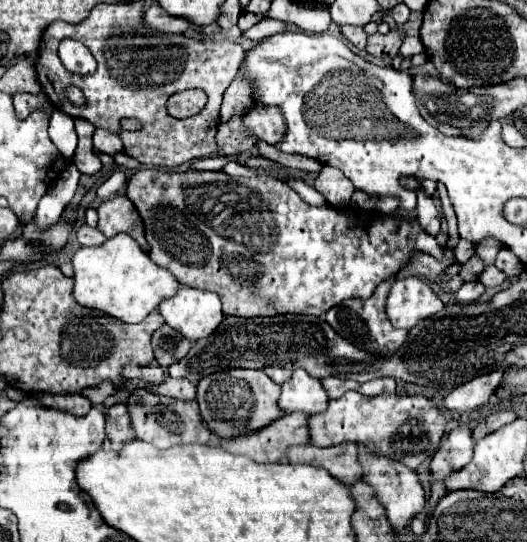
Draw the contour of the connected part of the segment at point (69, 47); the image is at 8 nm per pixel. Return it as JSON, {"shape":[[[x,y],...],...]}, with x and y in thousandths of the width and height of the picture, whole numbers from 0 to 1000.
{"shape":[[[120,72],[120,79],[112,83],[112,109],[127,131],[146,138],[176,138],[184,124],[176,101],[139,72]]]}

